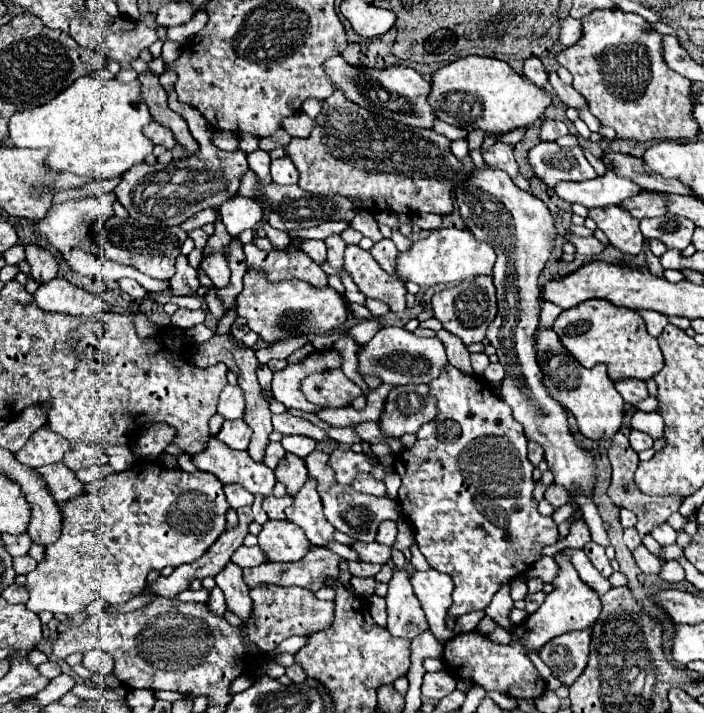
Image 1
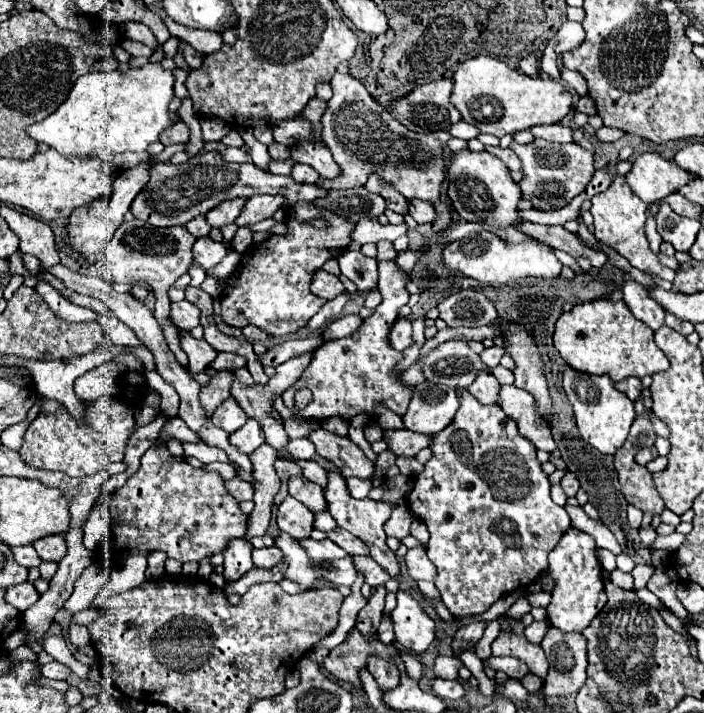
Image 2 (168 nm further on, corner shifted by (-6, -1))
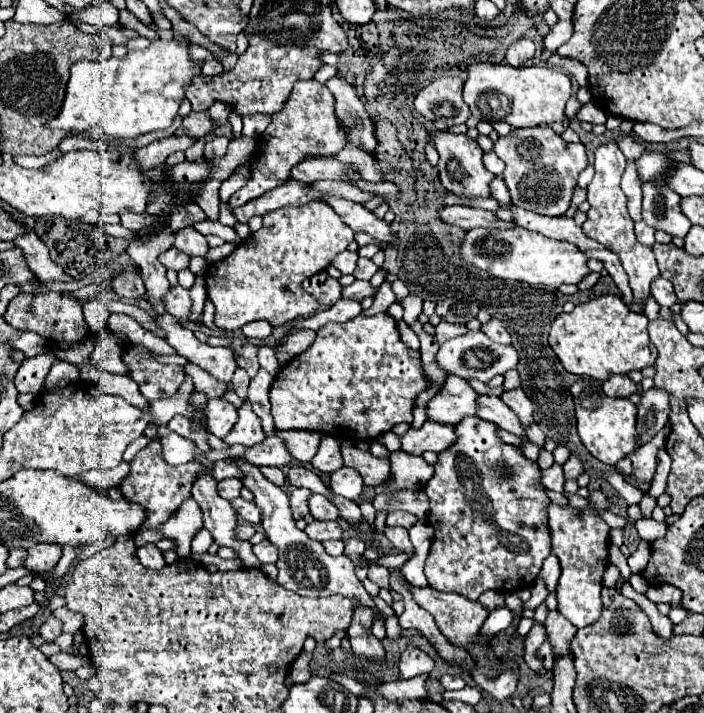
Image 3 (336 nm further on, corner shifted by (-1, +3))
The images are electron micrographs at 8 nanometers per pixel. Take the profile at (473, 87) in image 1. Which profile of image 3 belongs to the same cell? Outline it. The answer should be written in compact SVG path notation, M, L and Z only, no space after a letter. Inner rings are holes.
M476 62L466 68L466 82L464 82L464 102L468 104L472 116L484 118L490 124L494 122L508 122L512 128L532 128L540 124L552 124L564 120L564 104L572 94L570 78L554 68L512 68L508 64L492 64L492 62Z

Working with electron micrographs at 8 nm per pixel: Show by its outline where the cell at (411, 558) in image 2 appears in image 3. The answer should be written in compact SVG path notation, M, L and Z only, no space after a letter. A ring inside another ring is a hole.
M386 526L384 534L386 534L386 538L392 542L392 546L394 546L396 550L408 554L410 558L414 556L414 546L412 546L412 542L410 542L410 538L408 538L408 530L406 530L406 528L388 528L388 526Z

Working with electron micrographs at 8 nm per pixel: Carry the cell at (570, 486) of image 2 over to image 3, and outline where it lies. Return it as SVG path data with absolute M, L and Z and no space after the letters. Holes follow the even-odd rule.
M570 456L568 458L568 462L562 466L564 468L564 478L566 480L576 480L584 470L582 470L582 464L578 462L578 458L574 458L574 456Z

